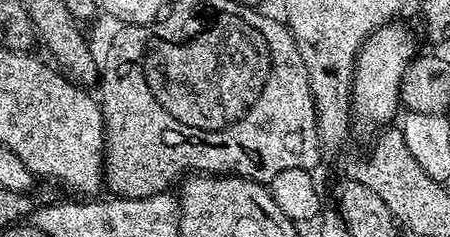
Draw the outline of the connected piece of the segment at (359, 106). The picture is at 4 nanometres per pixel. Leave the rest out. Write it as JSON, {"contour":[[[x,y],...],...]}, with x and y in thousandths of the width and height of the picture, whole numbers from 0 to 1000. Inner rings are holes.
{"contour":[[[864,101],[842,110],[809,173],[809,194],[800,207],[800,236],[791,253],[791,304],[782,338],[782,477],[791,498],[800,494],[809,515],[853,515],[844,523],[862,523],[871,494],[880,481],[880,460],[891,460],[889,359],[898,333],[902,287],[918,249],[927,241],[924,177],[916,165],[916,143],[898,110],[880,110],[882,101]]]}

